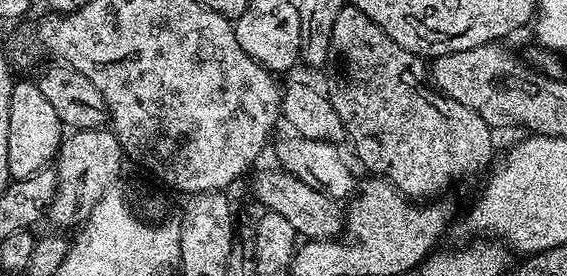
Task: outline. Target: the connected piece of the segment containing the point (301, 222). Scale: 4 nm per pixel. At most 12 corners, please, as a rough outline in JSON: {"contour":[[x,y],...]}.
{"contour":[[281,168],[256,174],[263,210],[308,241],[343,232],[343,206]]}

